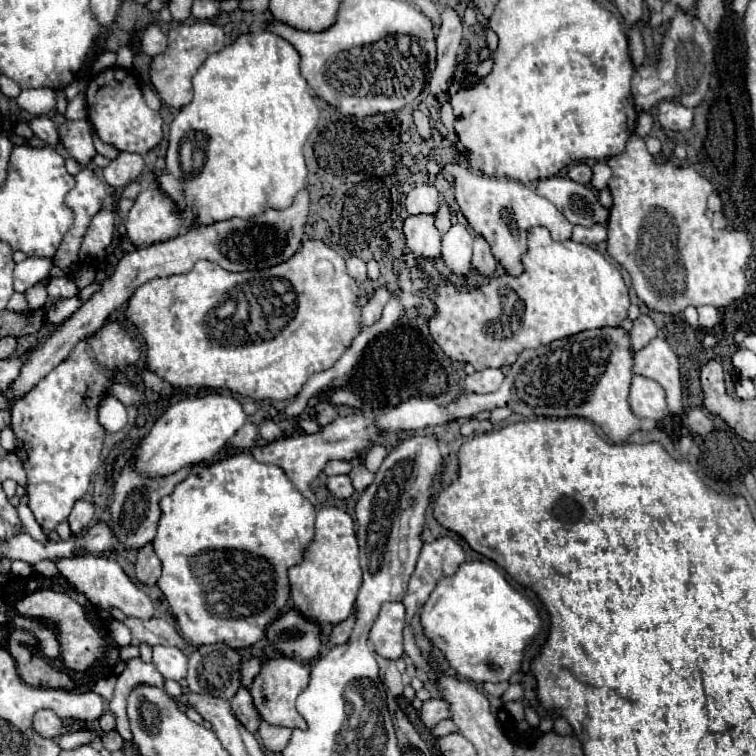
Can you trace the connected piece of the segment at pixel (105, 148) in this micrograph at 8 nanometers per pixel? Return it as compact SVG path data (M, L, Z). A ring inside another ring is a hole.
M93 128L91 132L93 132L93 144L95 144L97 154L101 154L101 156L105 156L105 158L109 158L109 160L115 160L115 158L119 156L119 150L117 150L117 148L113 148L113 146L109 146L109 144L105 144L105 142L97 136L95 128Z

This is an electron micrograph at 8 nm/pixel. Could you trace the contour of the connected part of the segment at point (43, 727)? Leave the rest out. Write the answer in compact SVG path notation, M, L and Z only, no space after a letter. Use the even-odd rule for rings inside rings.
M39 710L35 716L33 716L33 730L45 738L55 738L61 734L61 720L55 712L51 710Z

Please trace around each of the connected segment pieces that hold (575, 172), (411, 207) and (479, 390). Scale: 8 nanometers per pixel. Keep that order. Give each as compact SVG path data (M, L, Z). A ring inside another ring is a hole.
M579 162L579 164L573 164L573 166L569 168L567 176L569 176L571 180L579 182L579 184L589 184L589 182L591 182L591 178L593 178L593 172L591 172L591 168L589 168L587 164Z
M433 184L417 186L407 194L407 212L409 216L417 214L439 214L439 198L437 198L437 188Z
M487 368L487 370L467 376L465 388L467 388L467 392L475 392L475 394L491 394L501 386L503 378L505 376L499 368Z

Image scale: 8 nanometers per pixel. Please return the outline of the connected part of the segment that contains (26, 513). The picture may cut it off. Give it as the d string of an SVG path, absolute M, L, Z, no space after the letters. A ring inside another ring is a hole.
M25 502L19 504L17 512L19 512L19 516L21 516L21 526L23 526L23 530L29 532L29 536L33 536L35 540L45 540L45 532L43 532L43 528L37 524L37 520L35 520L31 508L29 508Z

